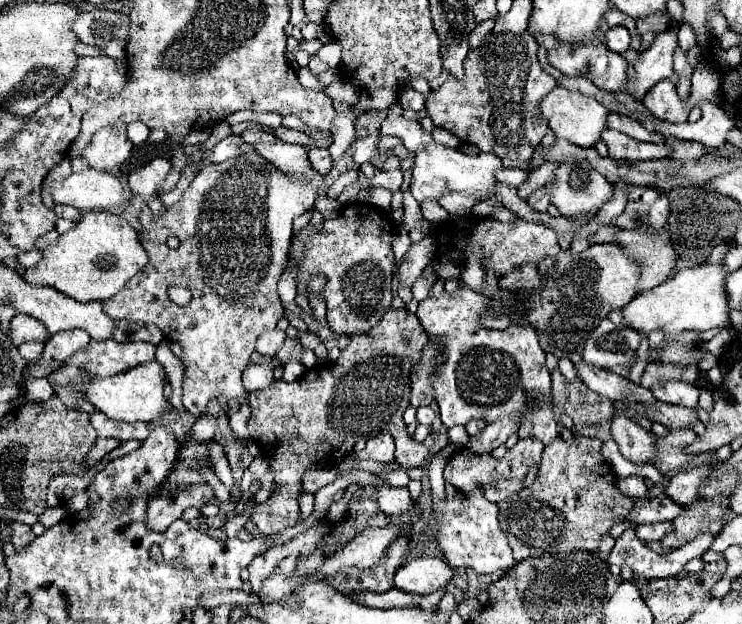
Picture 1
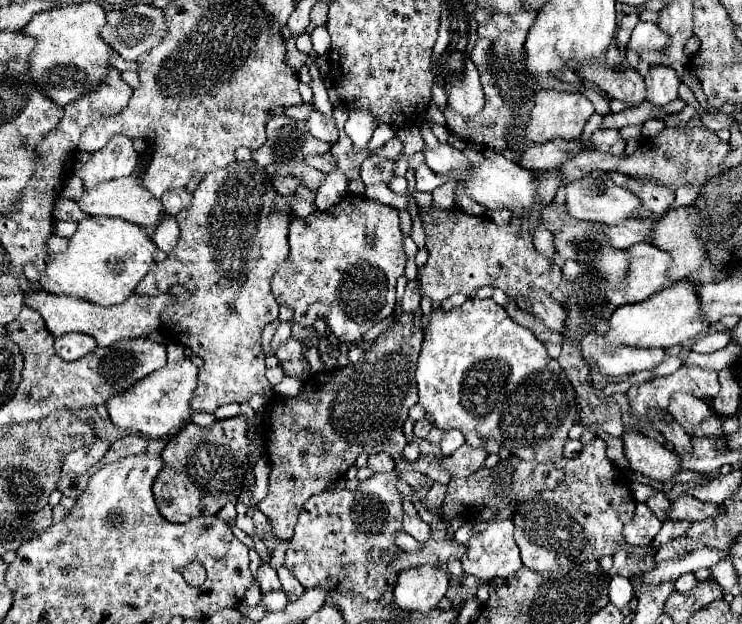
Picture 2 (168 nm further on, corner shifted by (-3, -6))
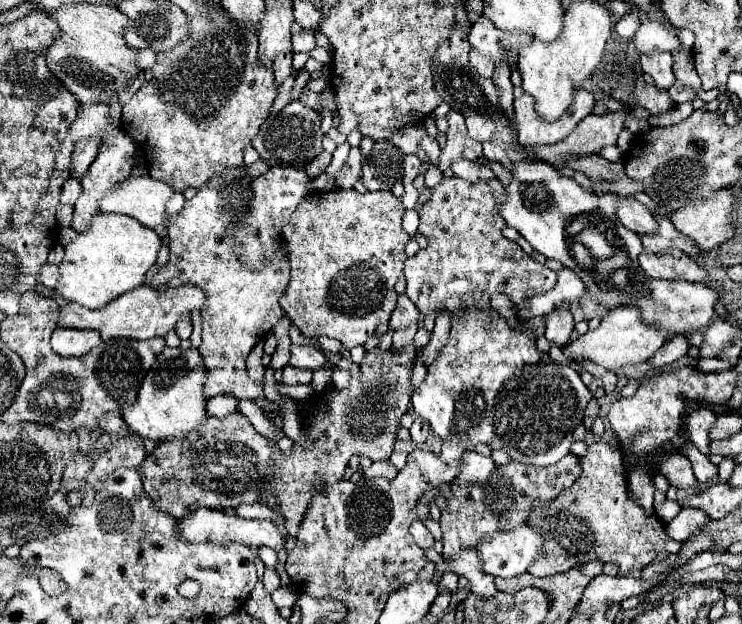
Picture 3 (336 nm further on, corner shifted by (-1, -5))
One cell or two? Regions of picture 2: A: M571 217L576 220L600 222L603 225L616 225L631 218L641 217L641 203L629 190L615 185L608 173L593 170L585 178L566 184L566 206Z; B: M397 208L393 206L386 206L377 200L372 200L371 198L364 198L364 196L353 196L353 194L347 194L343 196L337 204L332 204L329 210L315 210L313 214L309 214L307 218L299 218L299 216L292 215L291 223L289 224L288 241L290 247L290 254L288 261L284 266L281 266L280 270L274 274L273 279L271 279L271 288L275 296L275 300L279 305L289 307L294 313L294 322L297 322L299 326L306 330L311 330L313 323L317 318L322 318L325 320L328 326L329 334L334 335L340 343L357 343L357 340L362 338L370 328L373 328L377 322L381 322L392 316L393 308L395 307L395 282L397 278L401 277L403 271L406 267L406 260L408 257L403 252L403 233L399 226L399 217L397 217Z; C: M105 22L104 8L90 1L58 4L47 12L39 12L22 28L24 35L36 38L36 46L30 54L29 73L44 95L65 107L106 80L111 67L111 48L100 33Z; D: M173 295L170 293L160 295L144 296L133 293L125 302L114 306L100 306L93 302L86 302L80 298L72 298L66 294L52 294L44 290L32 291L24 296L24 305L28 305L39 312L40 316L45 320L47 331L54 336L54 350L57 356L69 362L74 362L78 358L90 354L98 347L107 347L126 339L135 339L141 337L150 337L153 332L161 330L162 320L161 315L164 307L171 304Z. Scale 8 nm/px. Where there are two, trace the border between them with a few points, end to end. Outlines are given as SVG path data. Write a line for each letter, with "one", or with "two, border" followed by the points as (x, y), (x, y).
A: one
B: one
C: one
D: two, border (54, 338), (68, 332), (87, 333), (98, 346)

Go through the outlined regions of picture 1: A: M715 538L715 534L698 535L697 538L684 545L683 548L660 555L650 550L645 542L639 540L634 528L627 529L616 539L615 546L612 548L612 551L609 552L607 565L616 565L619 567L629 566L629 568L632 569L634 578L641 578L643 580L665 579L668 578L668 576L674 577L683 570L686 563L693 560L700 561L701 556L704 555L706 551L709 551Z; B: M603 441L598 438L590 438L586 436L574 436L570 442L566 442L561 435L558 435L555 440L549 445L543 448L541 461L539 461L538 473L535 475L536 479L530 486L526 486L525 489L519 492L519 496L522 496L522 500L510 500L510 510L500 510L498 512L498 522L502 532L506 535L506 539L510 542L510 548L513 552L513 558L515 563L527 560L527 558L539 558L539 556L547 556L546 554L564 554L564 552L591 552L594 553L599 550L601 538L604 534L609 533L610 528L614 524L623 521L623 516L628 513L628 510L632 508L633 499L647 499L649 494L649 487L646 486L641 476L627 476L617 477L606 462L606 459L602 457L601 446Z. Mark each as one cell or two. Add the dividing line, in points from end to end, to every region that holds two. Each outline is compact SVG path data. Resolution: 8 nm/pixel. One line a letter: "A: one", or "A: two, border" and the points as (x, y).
A: one
B: two, border (616, 476), (614, 481), (615, 487), (632, 499)

